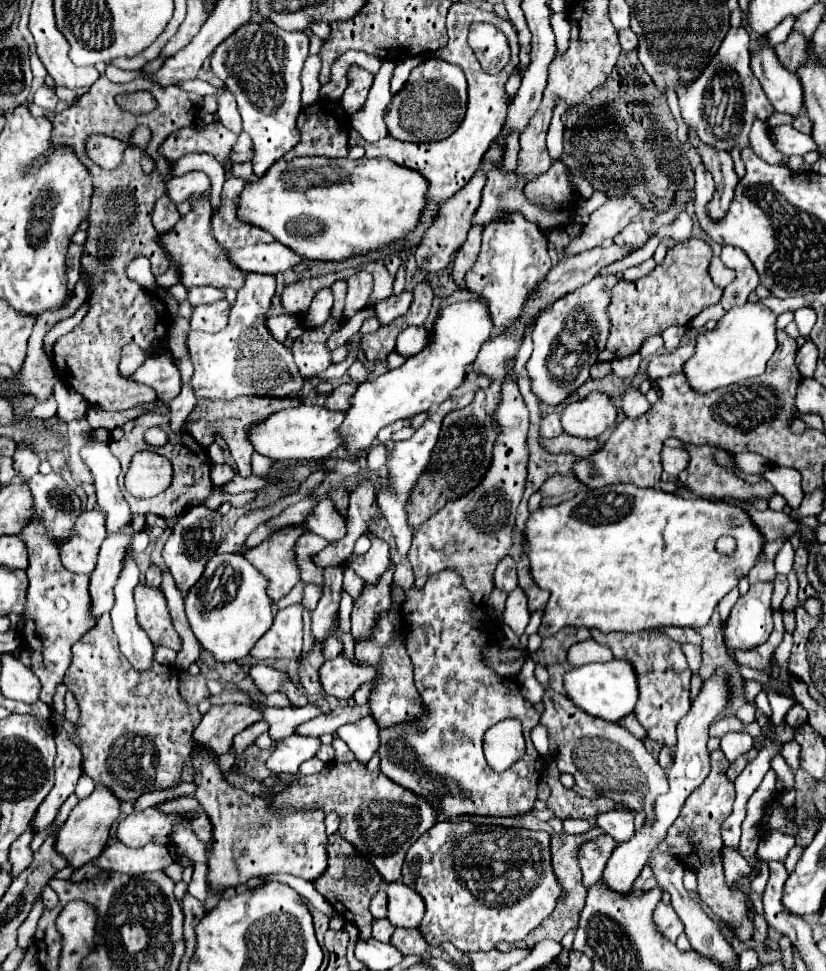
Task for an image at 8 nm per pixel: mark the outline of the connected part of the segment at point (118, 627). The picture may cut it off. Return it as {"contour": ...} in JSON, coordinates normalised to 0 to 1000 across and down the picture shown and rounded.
{"contour":[[[156,567],[151,574],[149,590],[139,602],[139,625],[134,627],[137,648],[144,658],[146,673],[156,679],[156,683],[176,691],[185,683],[188,666],[178,652],[163,640],[163,619],[161,619],[161,605],[168,600],[168,586],[161,578],[161,570]]]}

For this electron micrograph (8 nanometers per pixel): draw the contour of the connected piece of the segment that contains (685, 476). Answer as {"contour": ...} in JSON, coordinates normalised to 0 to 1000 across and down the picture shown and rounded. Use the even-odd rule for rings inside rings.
{"contour":[[[829,458],[832,467],[837,469],[834,481],[822,487],[822,497],[829,499],[837,508],[841,508],[841,512],[868,512],[868,514],[925,514],[930,515],[936,510],[941,510],[938,504],[930,495],[921,495],[918,499],[907,499],[900,493],[895,493],[890,487],[883,487],[878,483],[873,483],[866,475],[863,475],[863,467],[868,464],[866,460],[841,460],[841,458]]]}

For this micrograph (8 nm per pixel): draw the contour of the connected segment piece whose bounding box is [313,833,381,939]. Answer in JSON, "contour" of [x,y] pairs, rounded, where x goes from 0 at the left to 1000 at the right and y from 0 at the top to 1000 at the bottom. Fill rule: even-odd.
{"contour":[[[410,858],[398,862],[396,883],[398,883],[398,891],[396,891],[393,899],[379,907],[381,916],[401,930],[401,934],[410,942],[418,944],[418,949],[432,953],[435,965],[447,967],[449,965],[449,949],[452,949],[452,944],[447,940],[447,928],[459,918],[459,909],[461,909],[456,895],[444,885],[437,885],[435,878],[430,876],[430,872],[425,868],[420,868]]]}

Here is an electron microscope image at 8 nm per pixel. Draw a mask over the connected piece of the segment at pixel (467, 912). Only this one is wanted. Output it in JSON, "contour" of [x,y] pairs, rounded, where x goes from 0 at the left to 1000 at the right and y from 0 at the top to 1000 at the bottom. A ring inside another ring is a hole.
{"contour":[[[536,846],[536,848],[527,848],[519,856],[515,856],[493,876],[488,893],[485,893],[485,903],[488,909],[498,907],[495,911],[512,924],[515,928],[515,944],[507,951],[507,959],[515,965],[515,969],[519,973],[534,973],[536,969],[546,969],[553,977],[558,979],[592,979],[597,977],[604,969],[614,969],[614,971],[623,971],[638,965],[638,961],[643,957],[648,957],[660,944],[667,942],[667,938],[672,936],[672,928],[679,924],[679,913],[672,905],[672,899],[667,895],[667,881],[665,881],[665,858],[660,856],[640,856],[640,854],[614,854],[614,852],[602,852],[602,850],[573,850],[573,848],[548,848],[548,846]],[[621,881],[628,883],[655,883],[655,887],[650,889],[623,889]]]}

